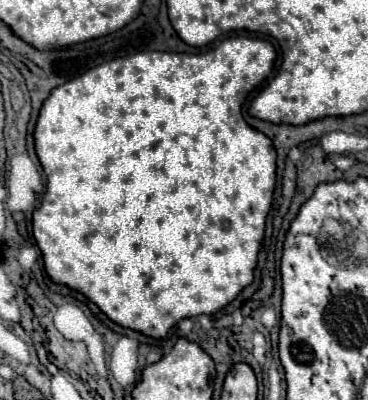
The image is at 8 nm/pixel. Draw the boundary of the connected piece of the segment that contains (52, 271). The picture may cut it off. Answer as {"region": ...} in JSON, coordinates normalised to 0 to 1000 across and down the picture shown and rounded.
{"region":[[[628,90],[601,100],[601,110],[584,120],[541,135],[378,130],[361,140],[313,145],[155,215],[139,230],[95,315],[95,370],[128,435],[128,480],[111,515],[90,530],[90,590],[111,620],[122,680],[144,705],[226,730],[307,805],[410,845],[448,845],[454,830],[497,795],[590,780],[688,705],[688,680],[720,585],[720,550],[742,505],[753,380],[742,355],[715,330],[682,320],[666,305],[655,290],[655,265],[682,225],[707,220],[728,195],[747,160],[747,140],[753,130],[731,100]]]}

